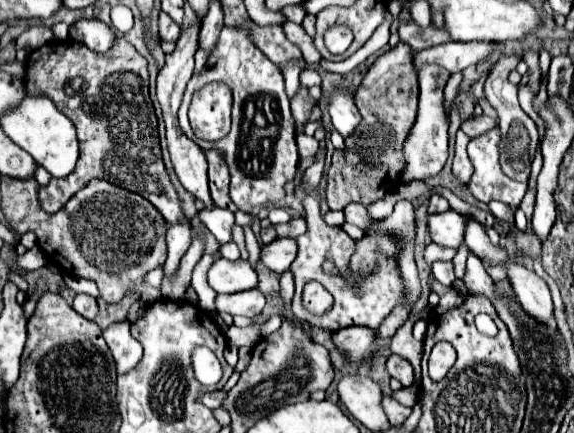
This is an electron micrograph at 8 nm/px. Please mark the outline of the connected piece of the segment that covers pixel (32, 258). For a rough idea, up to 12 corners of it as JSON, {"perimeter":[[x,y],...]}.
{"perimeter":[[37,246],[17,255],[17,267],[37,270],[47,264]]}

